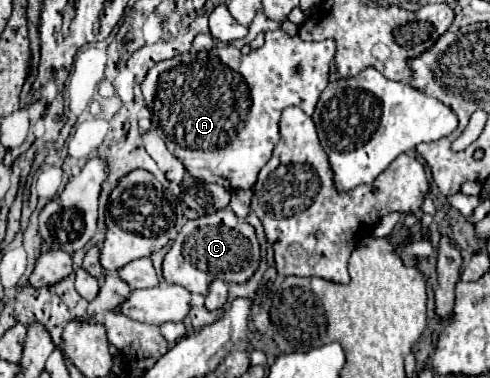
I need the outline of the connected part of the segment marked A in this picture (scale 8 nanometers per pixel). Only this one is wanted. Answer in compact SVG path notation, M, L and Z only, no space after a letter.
M284 30L266 32L264 46L244 56L236 46L222 46L210 52L184 52L152 66L142 80L142 94L150 112L158 116L166 138L178 144L178 156L186 170L204 182L216 182L228 192L250 190L260 168L270 160L278 144L278 118L286 106L300 106L308 116L314 112L320 92L328 86L330 62L334 60L334 40L302 42Z

